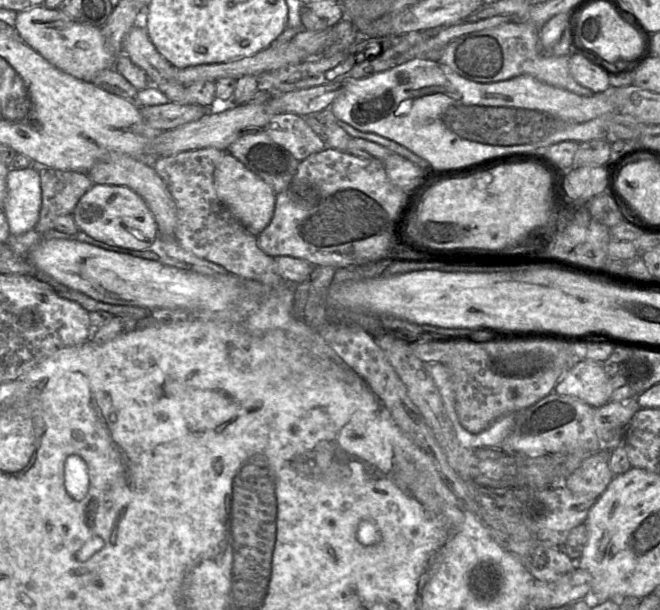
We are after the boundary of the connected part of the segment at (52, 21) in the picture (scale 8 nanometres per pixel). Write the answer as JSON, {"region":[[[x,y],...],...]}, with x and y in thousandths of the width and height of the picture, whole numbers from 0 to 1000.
{"region":[[[55,10],[26,20],[21,48],[26,59],[89,115],[138,134],[142,125],[173,111],[176,93],[162,82],[153,44],[117,36],[89,13]]]}

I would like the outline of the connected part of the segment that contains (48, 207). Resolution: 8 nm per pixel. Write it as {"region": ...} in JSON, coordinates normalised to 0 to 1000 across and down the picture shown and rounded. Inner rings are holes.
{"region":[[[65,274],[61,284],[64,331],[53,377],[64,387],[80,375],[83,357],[108,352],[120,326],[142,302],[132,284]]]}

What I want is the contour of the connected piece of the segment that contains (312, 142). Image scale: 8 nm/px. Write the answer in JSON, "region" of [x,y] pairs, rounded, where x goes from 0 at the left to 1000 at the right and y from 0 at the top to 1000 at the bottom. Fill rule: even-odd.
{"region":[[[453,187],[417,189],[400,215],[453,264],[497,241],[488,223],[468,207],[461,190]]]}

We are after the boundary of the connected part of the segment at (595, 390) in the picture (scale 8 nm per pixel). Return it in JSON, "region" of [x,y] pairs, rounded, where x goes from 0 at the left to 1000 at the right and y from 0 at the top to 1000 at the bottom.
{"region":[[[885,589],[847,623],[839,643],[868,649],[905,669],[924,659],[924,620],[912,595]]]}

